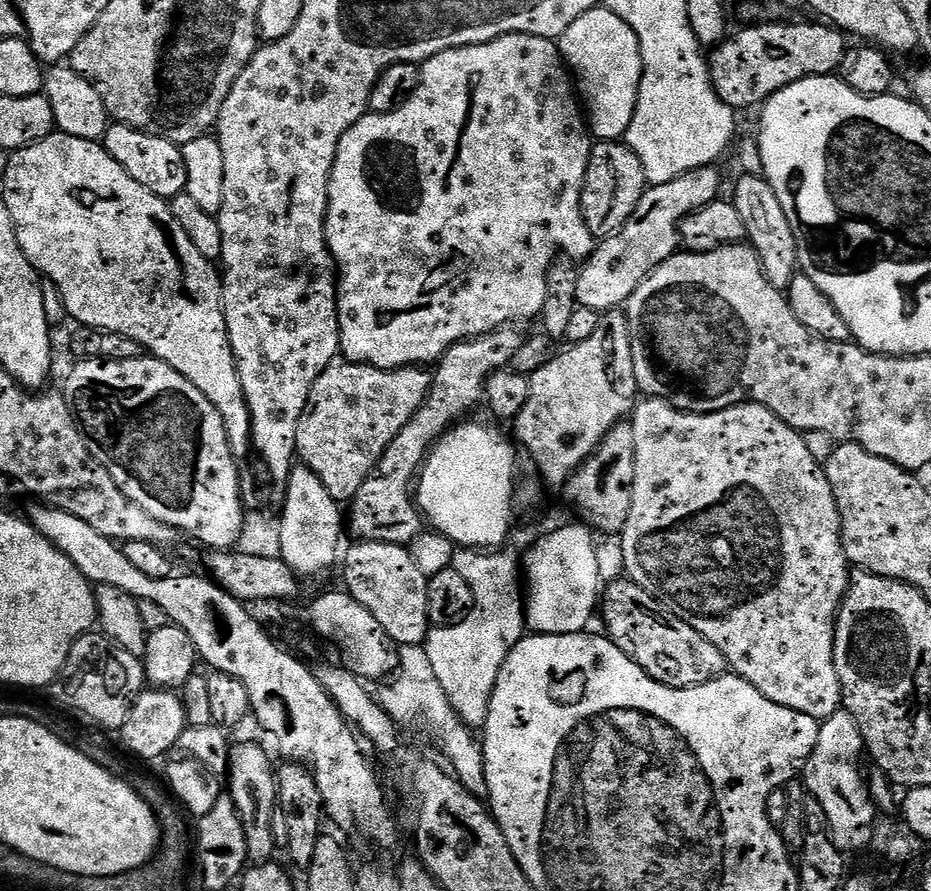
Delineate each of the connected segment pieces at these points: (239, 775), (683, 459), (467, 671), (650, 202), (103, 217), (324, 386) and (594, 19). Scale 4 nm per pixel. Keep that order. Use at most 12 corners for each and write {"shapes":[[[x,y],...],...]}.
{"shapes":[[[252,740],[233,743],[226,783],[253,865],[277,855],[277,769]],[[761,404],[632,409],[627,579],[842,708],[824,465]],[[455,549],[476,605],[429,631],[437,681],[483,729],[500,668],[526,635],[522,560]],[[719,167],[653,184],[583,261],[577,305],[627,305],[717,199]],[[103,143],[15,149],[18,246],[85,328],[252,419],[217,265]],[[332,360],[298,422],[299,463],[351,502],[433,373]],[[606,6],[559,38],[597,141],[627,137],[644,67]]]}

